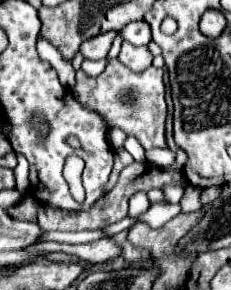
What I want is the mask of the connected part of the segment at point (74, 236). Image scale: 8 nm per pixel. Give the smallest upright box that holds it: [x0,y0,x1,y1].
[40,230,112,244]

